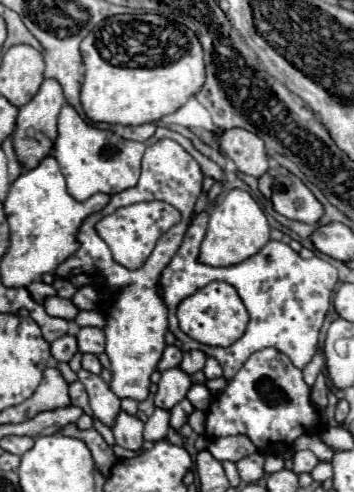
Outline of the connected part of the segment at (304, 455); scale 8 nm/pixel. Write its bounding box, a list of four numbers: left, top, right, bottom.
[293,450,319,474]

